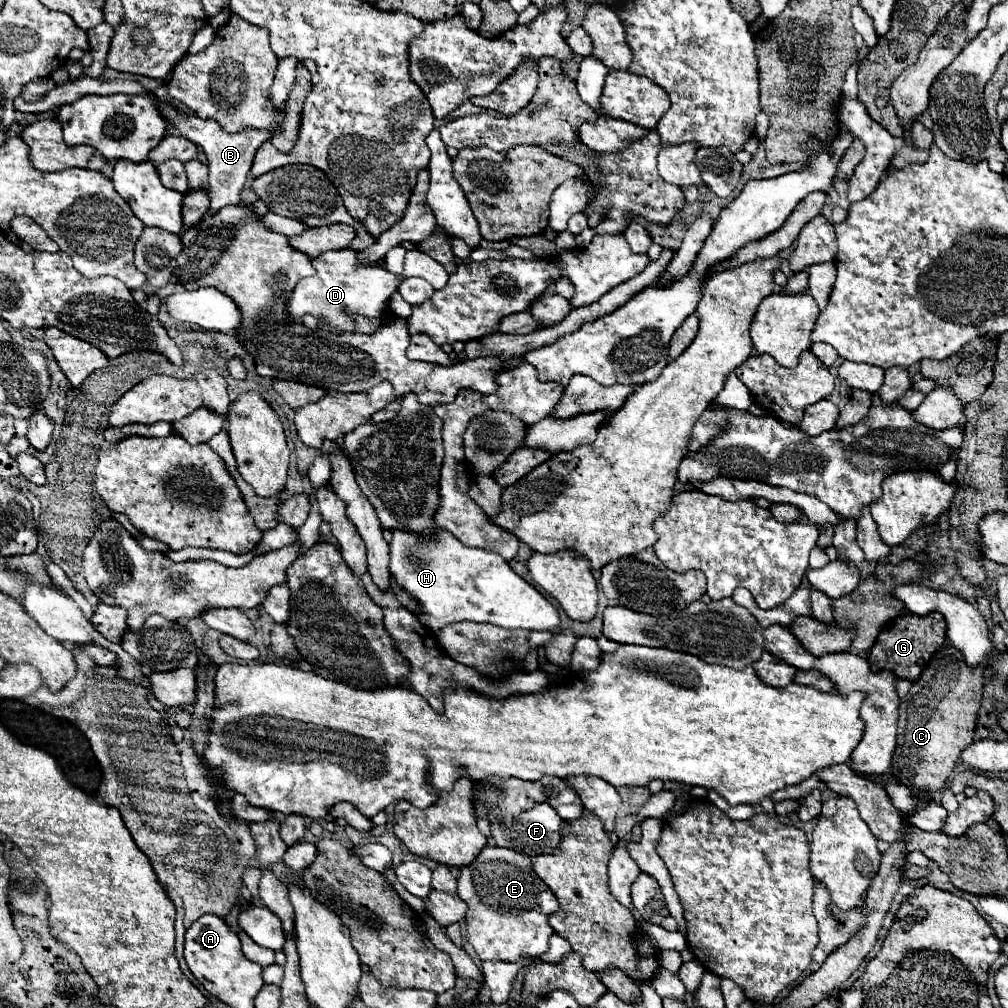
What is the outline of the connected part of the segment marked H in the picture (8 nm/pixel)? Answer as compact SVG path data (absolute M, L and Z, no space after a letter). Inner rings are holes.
M392 529L390 543L390 575L396 585L412 595L420 609L416 611L418 621L428 627L432 633L438 633L448 623L458 621L476 621L476 623L492 623L504 629L528 629L528 631L558 631L560 613L558 609L542 597L530 583L522 581L520 575L512 571L512 567L498 553L488 549L476 549L462 545L452 533L444 529L434 529L432 533L416 533L404 529Z

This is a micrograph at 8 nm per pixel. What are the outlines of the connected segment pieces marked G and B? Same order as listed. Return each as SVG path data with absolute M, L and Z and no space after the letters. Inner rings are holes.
M906 613L884 625L874 647L868 653L868 661L874 671L886 669L892 671L896 677L916 681L924 671L924 667L928 665L928 661L932 659L934 651L944 643L944 639L946 639L946 623L940 613L928 613L928 615Z
M156 99L158 109L162 109L166 113L166 117L170 119L170 123L174 123L184 137L188 137L192 143L200 145L206 159L208 159L208 175L210 175L210 211L220 211L222 207L228 205L240 205L240 189L248 183L248 173L254 161L254 155L258 151L258 147L268 141L272 137L272 129L260 131L260 129L244 129L238 133L228 133L220 127L220 123L216 121L206 121L200 117L186 117L180 115L174 107L170 107L166 101Z

